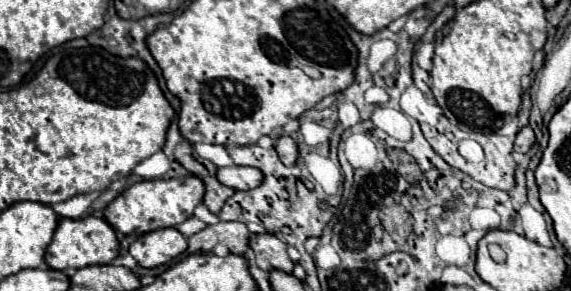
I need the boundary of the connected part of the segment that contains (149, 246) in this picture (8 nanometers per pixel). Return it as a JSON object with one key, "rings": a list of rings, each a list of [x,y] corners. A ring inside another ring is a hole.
{"rings":[[[161,228],[143,234],[129,246],[129,254],[143,268],[155,268],[187,250],[187,238],[175,228]]]}

